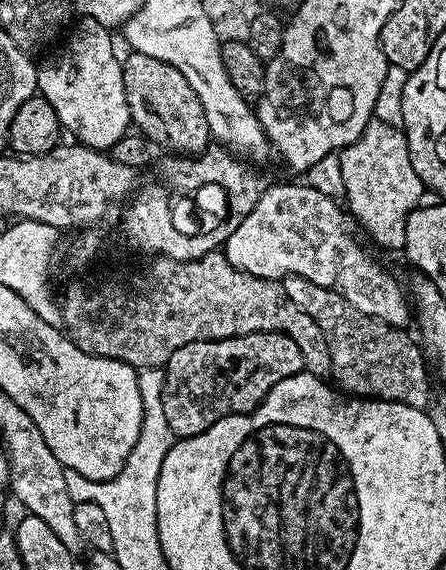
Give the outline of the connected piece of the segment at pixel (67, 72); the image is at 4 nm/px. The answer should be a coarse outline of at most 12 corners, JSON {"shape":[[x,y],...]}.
{"shape":[[83,17],[37,91],[82,146],[132,126],[112,32]]}

